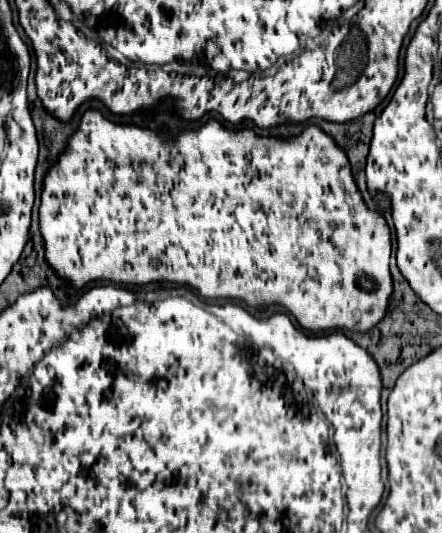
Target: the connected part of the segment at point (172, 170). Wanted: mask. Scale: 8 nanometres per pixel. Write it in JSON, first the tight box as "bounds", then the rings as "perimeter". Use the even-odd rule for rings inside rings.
{"bounds":[39,109,391,331],"perimeter":[[[89,109],[81,117],[79,129],[69,137],[69,145],[59,161],[51,167],[45,177],[41,207],[39,207],[39,227],[45,241],[47,261],[59,273],[59,277],[67,279],[73,287],[83,287],[89,281],[107,279],[113,283],[133,283],[145,285],[155,281],[181,283],[195,287],[203,297],[237,297],[245,299],[249,305],[269,305],[277,303],[285,307],[303,329],[309,331],[333,331],[333,329],[349,329],[349,331],[369,331],[383,319],[383,311],[387,309],[387,299],[391,295],[391,273],[389,273],[389,255],[391,255],[391,233],[383,217],[377,211],[365,207],[363,197],[355,185],[351,175],[351,165],[347,155],[335,145],[335,141],[325,135],[317,125],[307,127],[299,137],[281,141],[281,139],[265,139],[257,137],[251,129],[231,131],[221,123],[209,119],[199,125],[195,131],[181,133],[175,141],[165,141],[161,133],[151,129],[143,129],[137,125],[119,125],[107,121],[101,111]]]}

